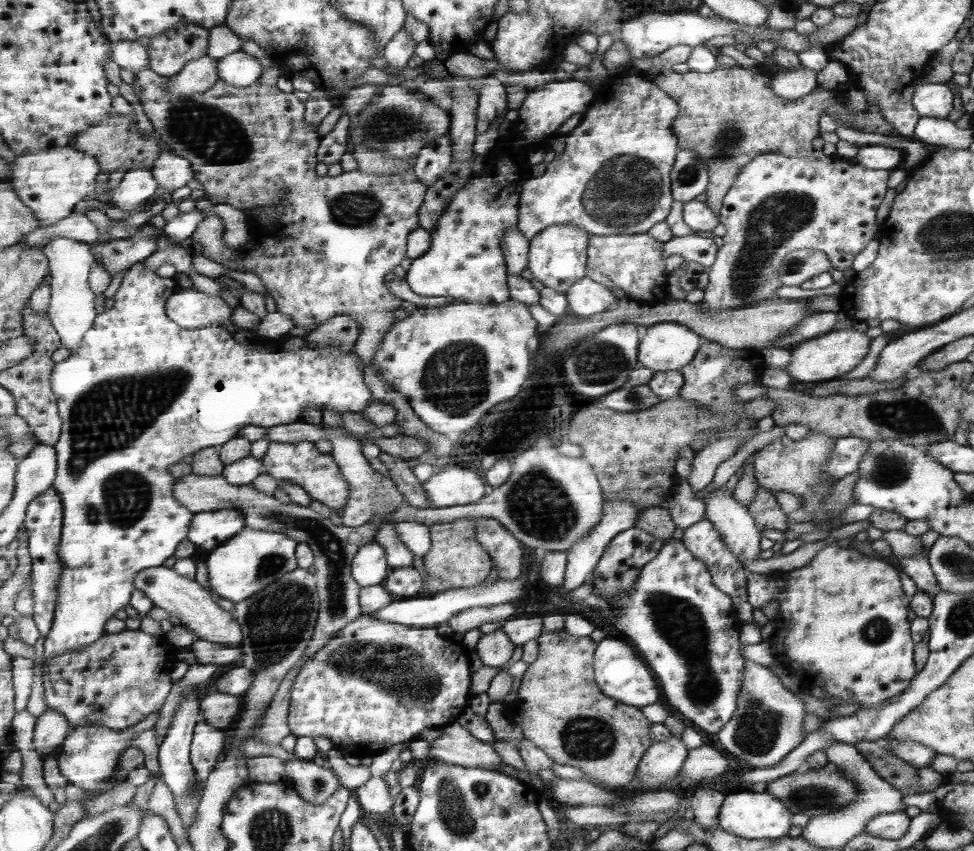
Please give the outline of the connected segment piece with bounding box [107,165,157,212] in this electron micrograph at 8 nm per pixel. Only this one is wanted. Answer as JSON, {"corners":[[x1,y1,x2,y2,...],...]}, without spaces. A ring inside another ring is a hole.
{"corners":[[139,165,125,172,121,183,112,190,113,193,107,203,129,212,143,204,149,196,153,196,155,190,156,180,143,165]]}

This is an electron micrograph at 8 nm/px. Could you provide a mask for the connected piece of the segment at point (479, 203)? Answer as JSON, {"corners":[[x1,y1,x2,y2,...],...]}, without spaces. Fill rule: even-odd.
{"corners":[[573,79,552,81,527,91,527,96,519,109,517,108,518,117,511,125,510,139,503,139,495,146,487,155,483,168,479,172,472,172,473,177,448,200,444,213,438,218,436,229,430,233,430,247,427,252,411,260,404,280,416,296,445,297,456,303,465,301,483,305,501,304,510,300,506,261,500,242,502,232,516,227,518,222,519,196,524,184,532,177,527,156,531,156,535,149,543,147,542,142,555,136,554,130,571,114,582,114,592,101,592,95,593,91,587,82,576,82]]}

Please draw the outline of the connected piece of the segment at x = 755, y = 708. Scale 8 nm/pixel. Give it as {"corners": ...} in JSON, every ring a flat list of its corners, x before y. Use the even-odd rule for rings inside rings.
{"corners":[[747,660,743,671,742,688,738,692,737,710,733,718,717,733,716,744,724,753,745,761,752,769,768,768,780,763,798,747,803,738,803,716,805,716,803,702,792,691,785,690,779,678,773,676,767,667]]}

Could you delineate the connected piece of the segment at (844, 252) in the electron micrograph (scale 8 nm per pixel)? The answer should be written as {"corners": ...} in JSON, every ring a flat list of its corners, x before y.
{"corners":[[814,151,803,158,783,156,777,152,765,153,750,160,722,198,717,217,726,228,723,244,716,250,715,260,707,272,709,283,703,288,703,299,697,305,702,306,707,315,713,315,769,299,781,287,777,271,782,260,797,249,812,248,824,252,833,265,832,270,843,272,852,268,855,255,877,233,875,210,887,190,887,174,888,170,871,170,862,165,847,164,841,159,835,160,835,155,829,158,821,151]]}

